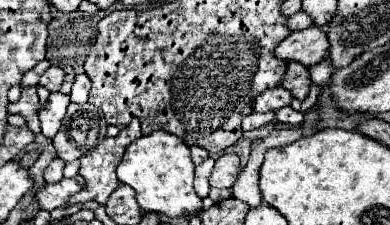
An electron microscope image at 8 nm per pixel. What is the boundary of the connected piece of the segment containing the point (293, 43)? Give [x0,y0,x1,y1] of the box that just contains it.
[276,26,328,68]

